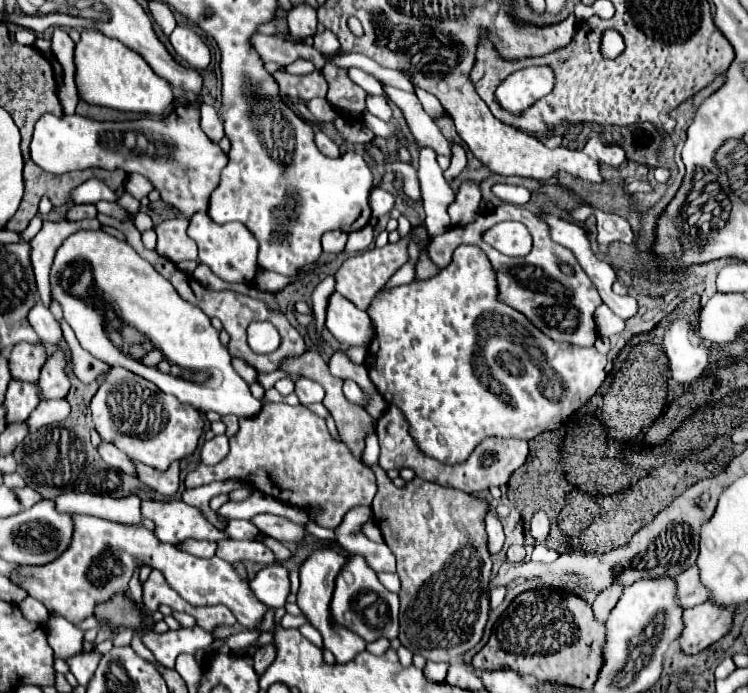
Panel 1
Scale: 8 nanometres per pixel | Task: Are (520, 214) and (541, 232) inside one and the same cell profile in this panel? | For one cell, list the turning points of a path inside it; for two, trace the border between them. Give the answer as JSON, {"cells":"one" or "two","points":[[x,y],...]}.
{"cells":"one","points":[[530,220]]}

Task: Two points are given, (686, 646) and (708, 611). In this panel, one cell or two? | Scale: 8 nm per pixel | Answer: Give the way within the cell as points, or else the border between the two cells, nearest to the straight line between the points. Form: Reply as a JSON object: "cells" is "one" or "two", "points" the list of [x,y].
{"cells":"one","points":[[696,629]]}

